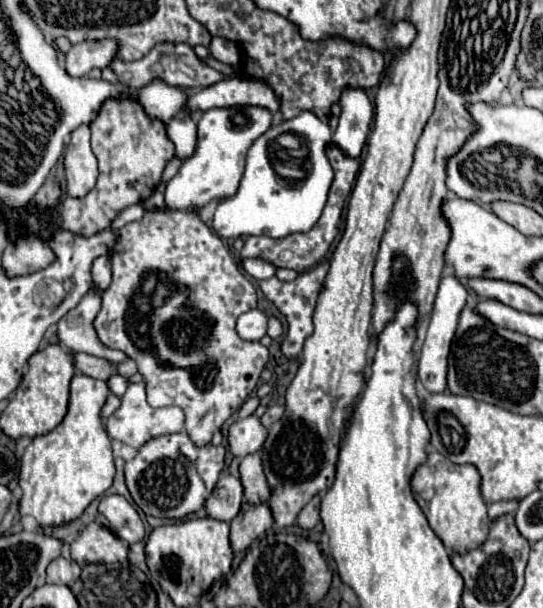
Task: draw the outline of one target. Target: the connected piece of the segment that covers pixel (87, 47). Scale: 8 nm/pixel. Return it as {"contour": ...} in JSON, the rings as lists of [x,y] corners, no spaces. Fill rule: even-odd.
{"contour":[[[83,41],[69,49],[65,55],[65,71],[71,77],[85,77],[93,67],[107,67],[115,59],[117,43],[115,41]]]}

